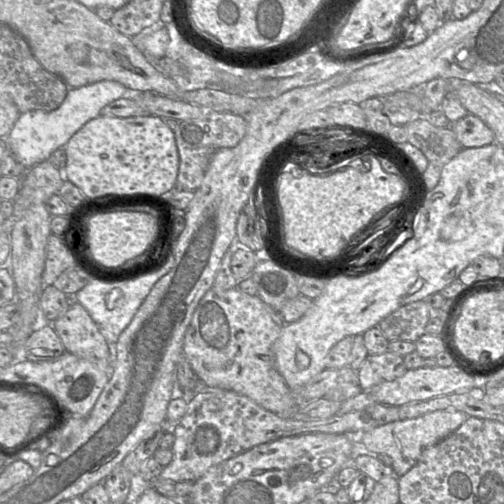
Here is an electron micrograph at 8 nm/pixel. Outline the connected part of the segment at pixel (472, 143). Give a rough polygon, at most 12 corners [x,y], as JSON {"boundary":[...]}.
{"boundary":[[467,114],[451,123],[463,148],[494,143],[493,131]]}

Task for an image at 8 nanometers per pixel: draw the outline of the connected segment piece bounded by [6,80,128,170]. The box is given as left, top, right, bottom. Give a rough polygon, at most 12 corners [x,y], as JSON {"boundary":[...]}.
{"boundary":[[117,81],[70,88],[55,110],[20,113],[6,137],[25,170],[111,102]]}

